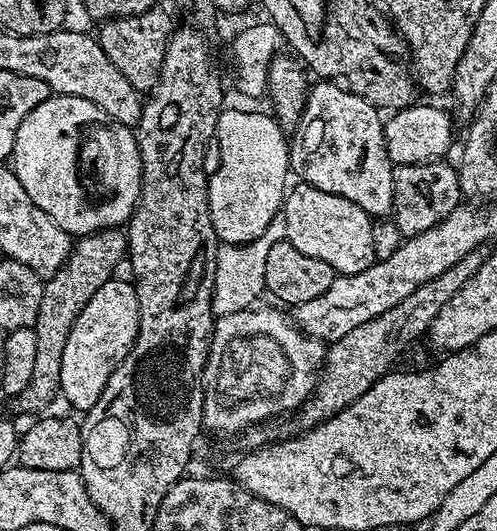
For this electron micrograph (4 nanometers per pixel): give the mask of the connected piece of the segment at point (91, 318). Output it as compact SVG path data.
M114 278L99 286L75 318L71 334L67 334L67 346L63 346L63 366L59 369L60 395L63 400L65 396L71 407L78 408L78 413L88 412L95 402L99 402L105 383L133 349L139 330L139 298L136 287L126 280Z

